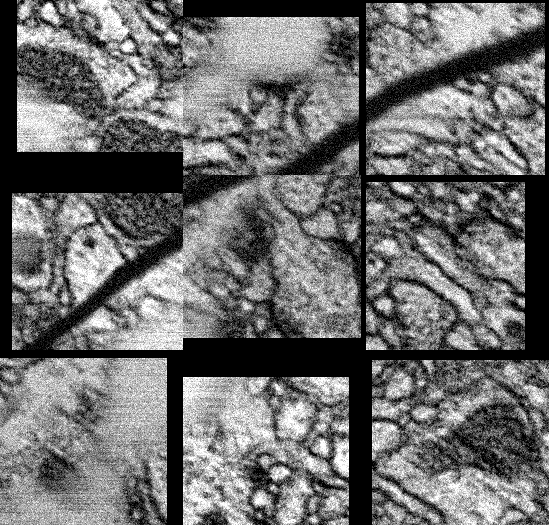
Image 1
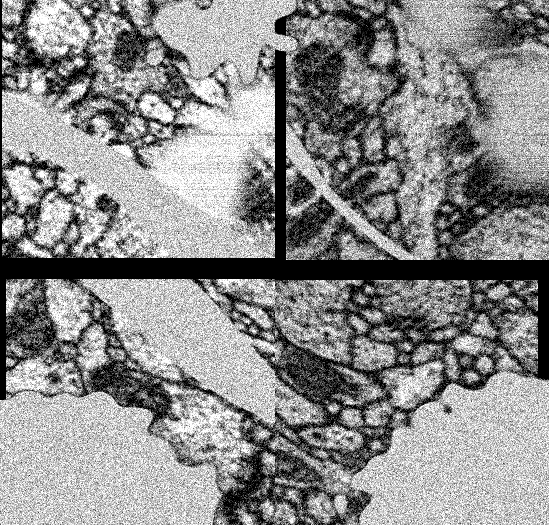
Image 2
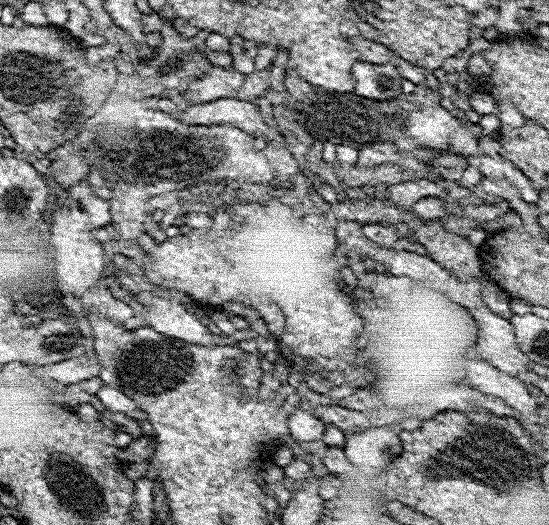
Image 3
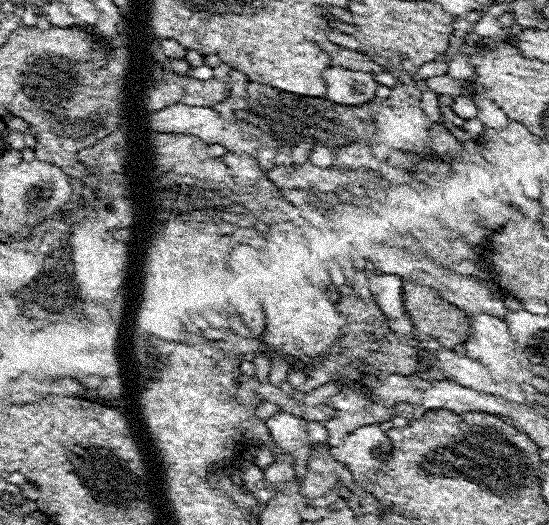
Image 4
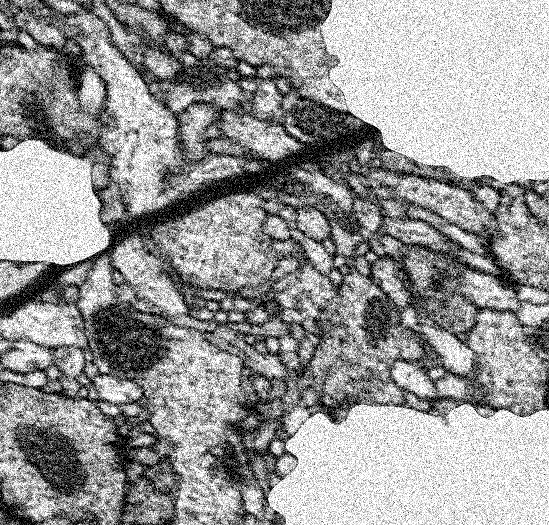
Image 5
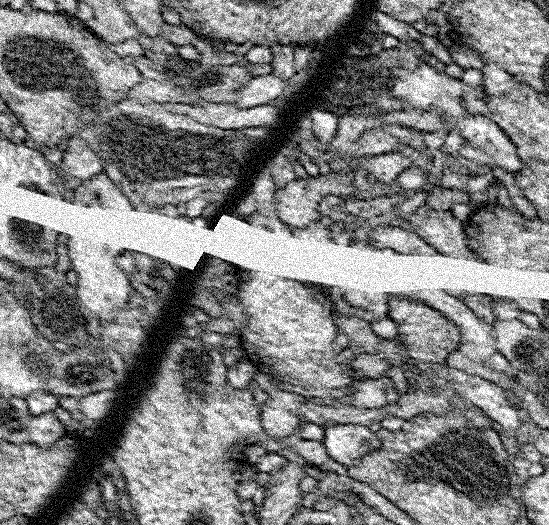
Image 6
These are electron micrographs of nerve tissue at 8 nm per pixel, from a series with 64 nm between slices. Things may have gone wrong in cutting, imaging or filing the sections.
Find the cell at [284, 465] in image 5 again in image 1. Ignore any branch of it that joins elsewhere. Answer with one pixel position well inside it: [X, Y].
[278, 473]

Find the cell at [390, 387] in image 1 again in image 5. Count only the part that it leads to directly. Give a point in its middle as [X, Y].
[413, 377]

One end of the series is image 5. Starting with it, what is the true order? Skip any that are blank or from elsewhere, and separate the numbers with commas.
5, 2, 4, 3, 6, 1

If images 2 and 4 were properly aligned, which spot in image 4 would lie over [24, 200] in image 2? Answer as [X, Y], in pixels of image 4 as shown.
[291, 451]

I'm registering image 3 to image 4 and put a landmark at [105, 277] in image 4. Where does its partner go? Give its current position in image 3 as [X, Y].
[83, 276]

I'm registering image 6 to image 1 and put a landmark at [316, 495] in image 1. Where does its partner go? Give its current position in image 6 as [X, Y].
[309, 478]

